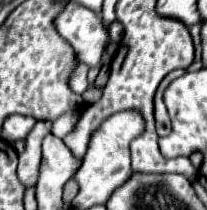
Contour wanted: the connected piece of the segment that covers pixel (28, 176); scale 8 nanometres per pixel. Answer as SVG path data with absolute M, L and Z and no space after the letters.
M39 120L25 138L25 150L18 154L17 176L25 188L35 188L41 162L41 142L51 132L51 122Z

